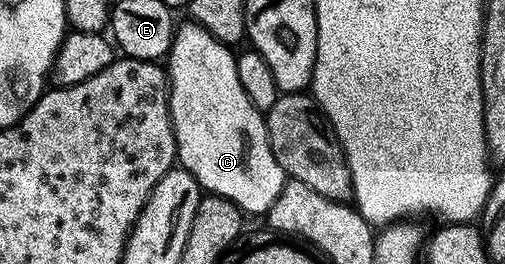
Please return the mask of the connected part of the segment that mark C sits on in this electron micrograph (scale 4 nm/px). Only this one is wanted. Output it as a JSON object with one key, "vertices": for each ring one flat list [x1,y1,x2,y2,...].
{"vertices":[[186,23,176,27,171,51,165,57,178,163,193,174,204,193,225,198,248,217,262,217,285,183,284,172,270,149,264,113,253,106,237,78,236,53,201,25]]}

